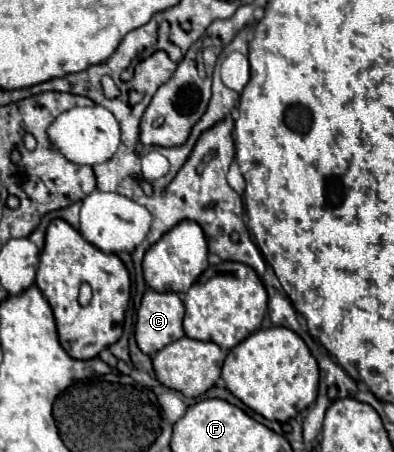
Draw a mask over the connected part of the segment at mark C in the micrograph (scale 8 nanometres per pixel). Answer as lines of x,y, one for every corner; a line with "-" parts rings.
148,289
136,317
136,343
142,353
156,355
160,349
184,337
184,305
176,293

